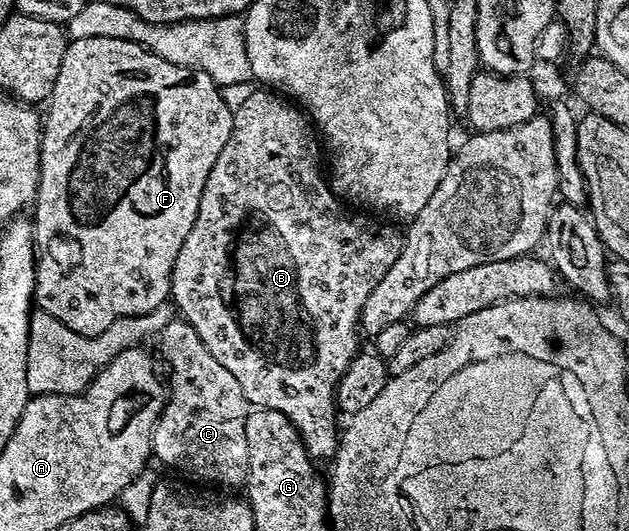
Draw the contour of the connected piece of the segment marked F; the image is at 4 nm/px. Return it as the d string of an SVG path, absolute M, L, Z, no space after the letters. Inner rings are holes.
M76 39L67 45L64 60L60 63L60 76L56 76L56 84L45 107L46 114L44 110L38 192L32 203L32 221L36 272L34 301L39 307L49 308L48 313L72 332L87 336L99 334L120 318L136 318L139 314L150 314L155 306L163 305L170 298L170 273L174 261L188 232L192 232L208 172L212 172L212 164L216 164L216 156L220 156L224 144L228 144L228 136L234 127L234 110L222 99L221 93L223 94L223 91L208 72L169 63L156 52L132 40Z

